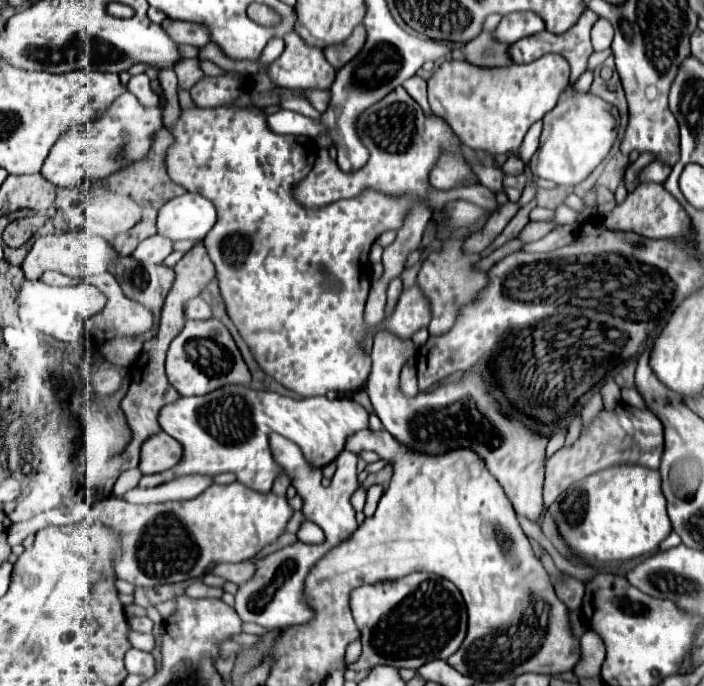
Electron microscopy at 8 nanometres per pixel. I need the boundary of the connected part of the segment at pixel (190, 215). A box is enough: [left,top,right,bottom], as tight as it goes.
[156,193,216,241]

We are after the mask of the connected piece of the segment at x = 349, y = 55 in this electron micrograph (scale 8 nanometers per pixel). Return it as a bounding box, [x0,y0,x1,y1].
[324,25,366,71]

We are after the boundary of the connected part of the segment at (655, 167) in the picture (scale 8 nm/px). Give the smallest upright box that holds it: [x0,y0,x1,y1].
[638,161,670,183]

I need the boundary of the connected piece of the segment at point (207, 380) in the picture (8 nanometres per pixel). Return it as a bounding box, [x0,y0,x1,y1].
[166,319,250,395]

